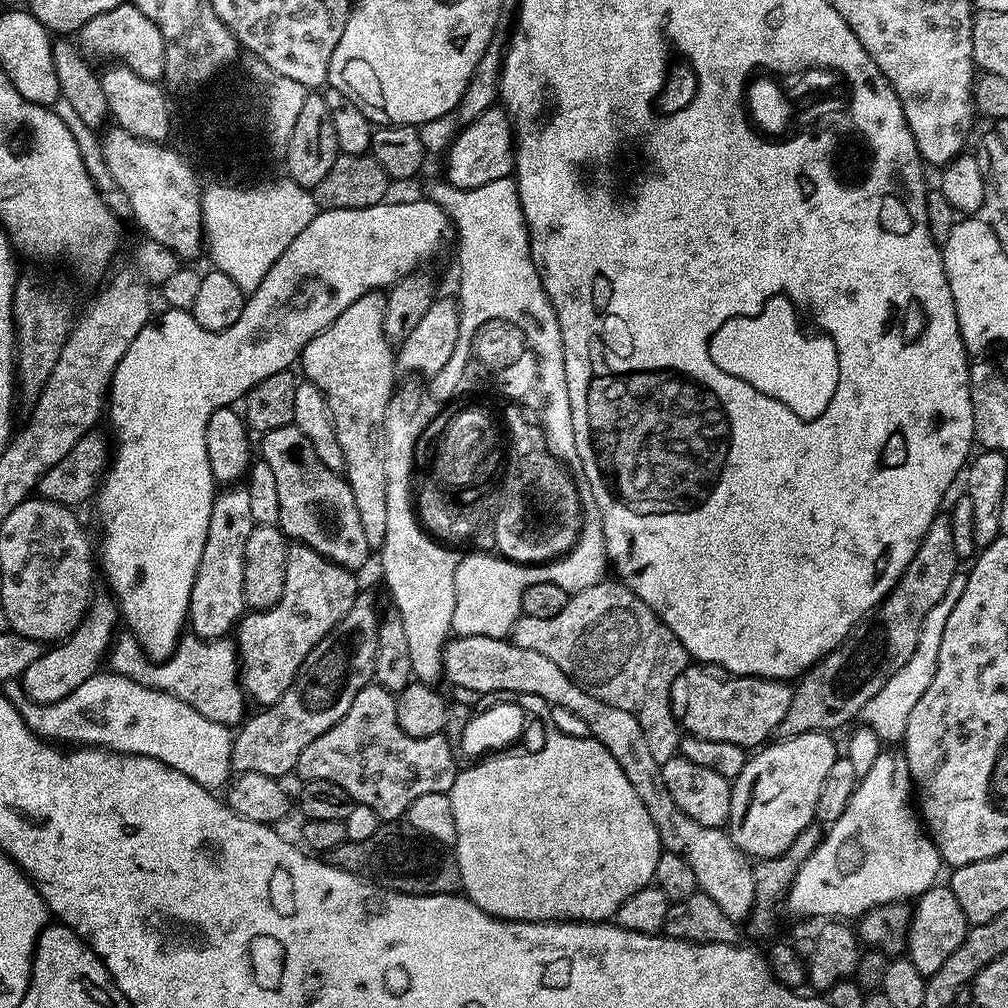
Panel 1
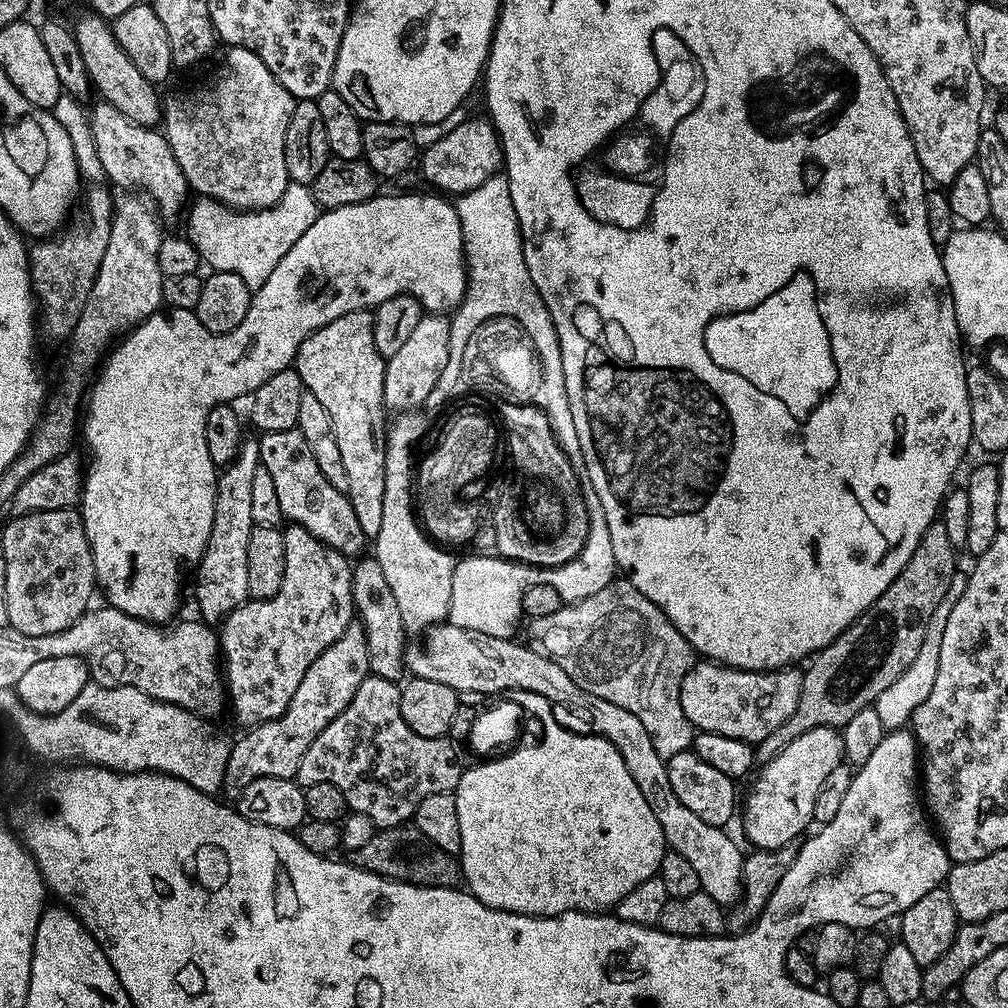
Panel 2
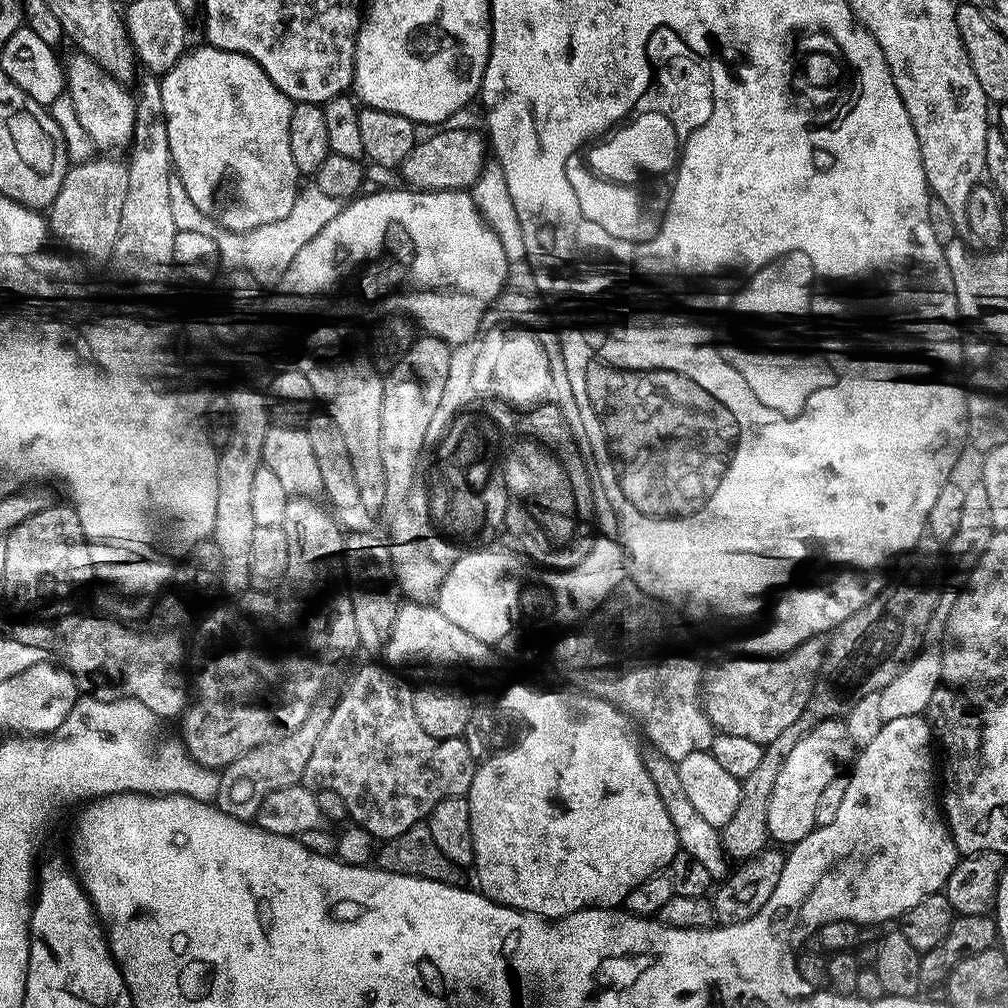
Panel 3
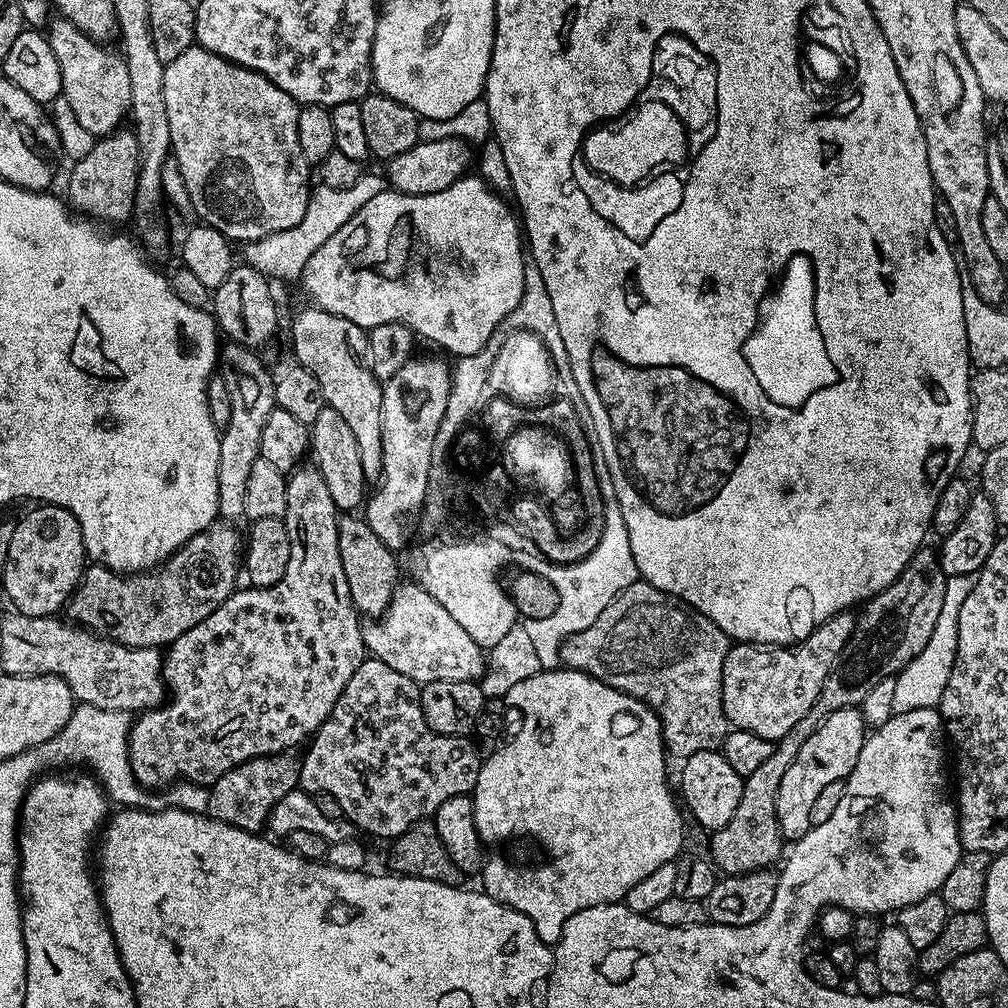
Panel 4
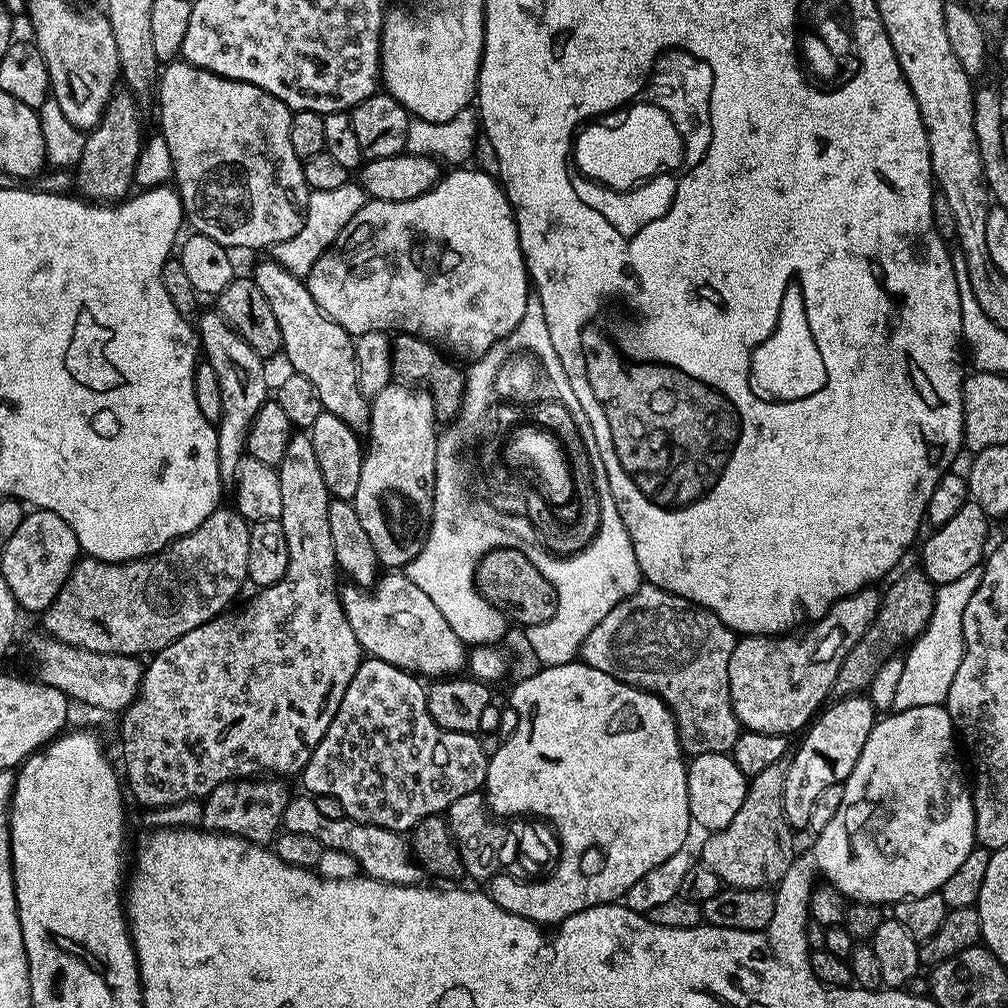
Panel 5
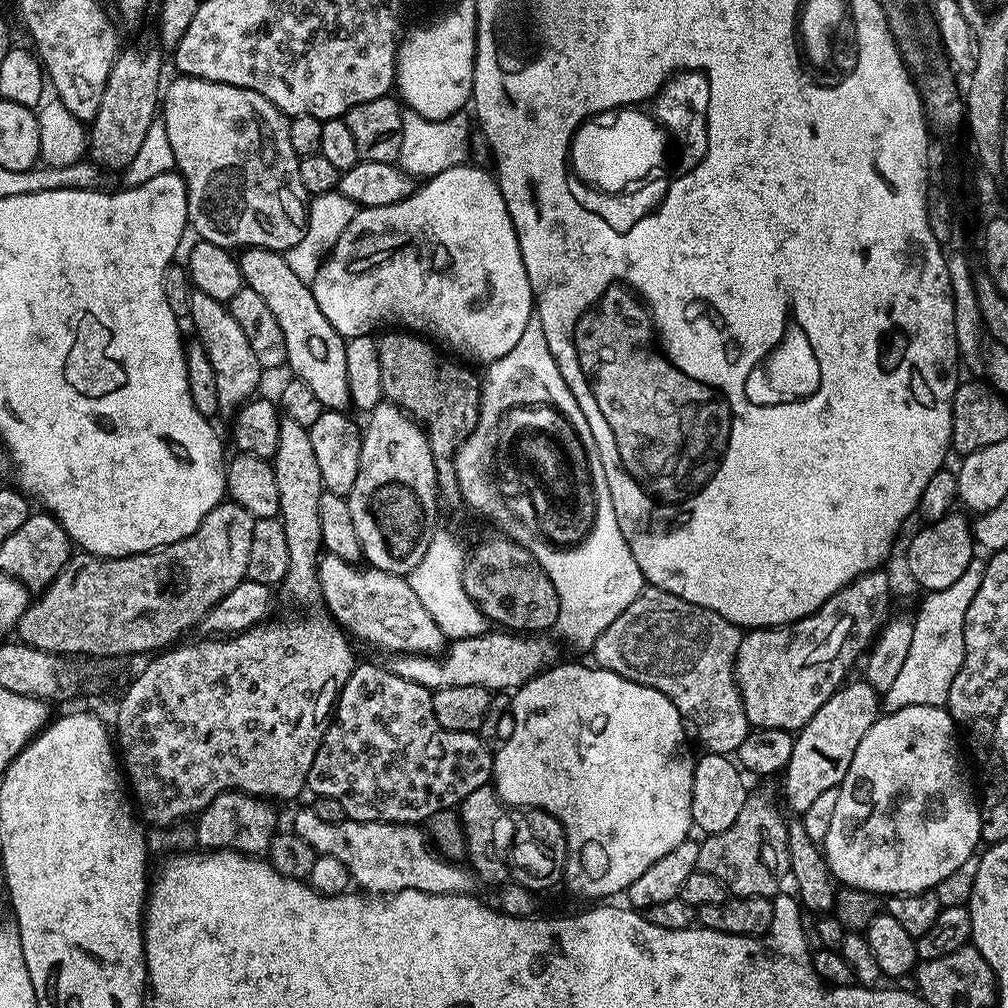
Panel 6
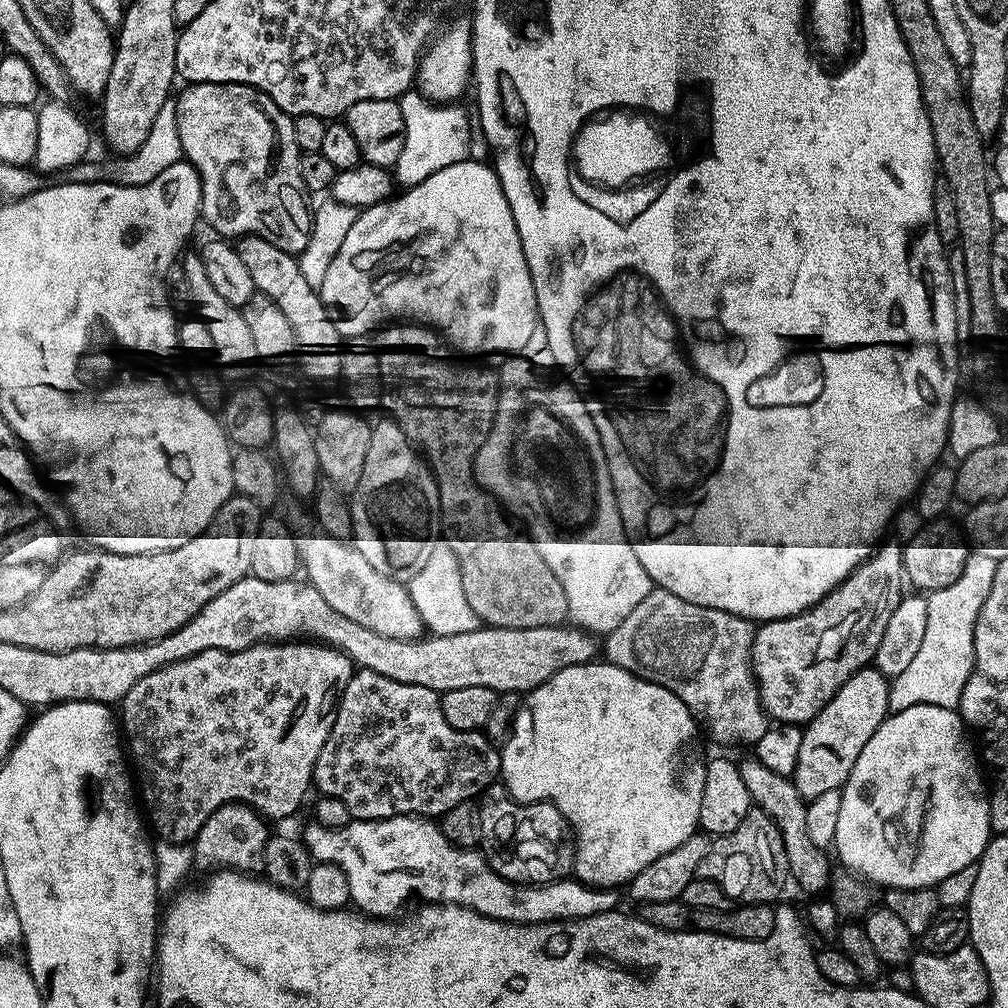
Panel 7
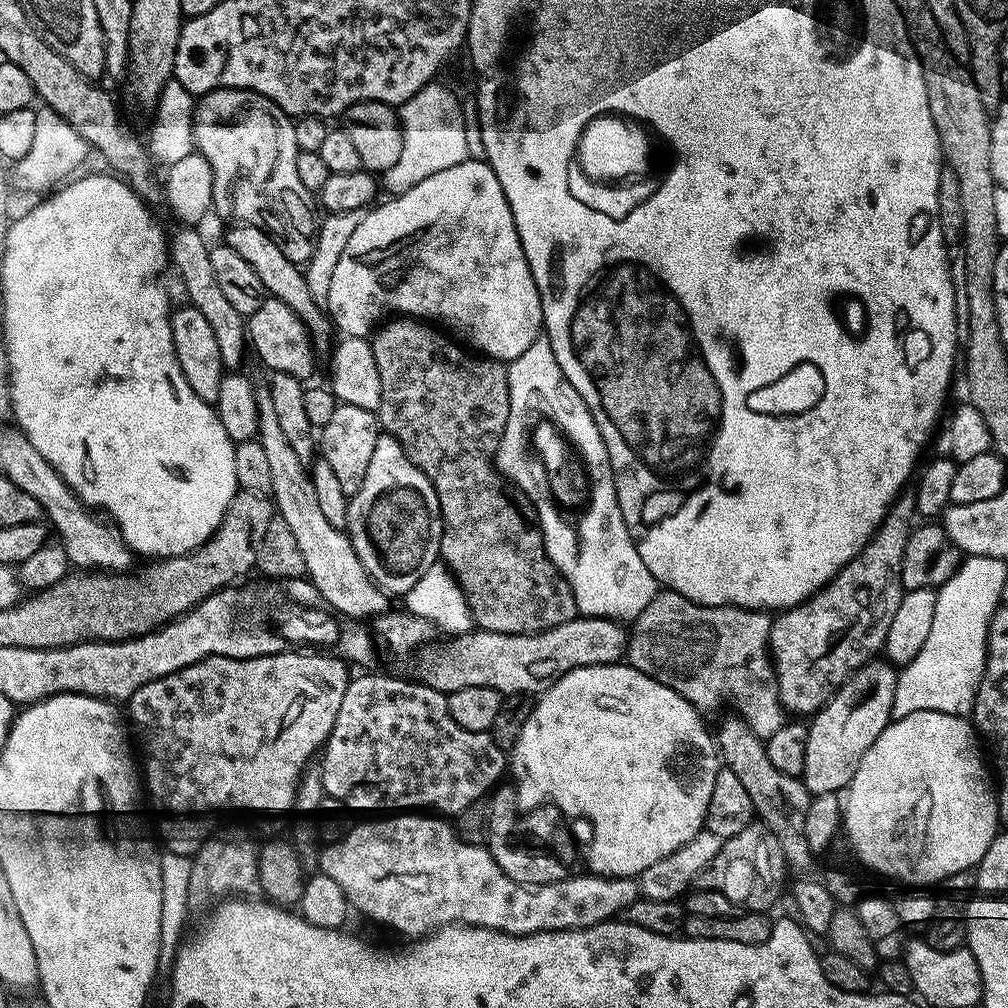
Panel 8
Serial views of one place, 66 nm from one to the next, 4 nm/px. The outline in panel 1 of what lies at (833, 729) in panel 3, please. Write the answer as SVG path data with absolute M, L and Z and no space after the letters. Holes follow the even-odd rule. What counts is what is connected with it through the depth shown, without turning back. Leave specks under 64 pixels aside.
M807 732L777 739L777 744L769 743L755 754L749 755L746 766L742 766L742 774L731 781L730 818L726 825L728 837L732 839L734 846L743 850L745 856L769 860L771 856L782 855L790 842L794 842L794 838L798 838L798 834L802 834L802 830L806 830L816 820L822 782L826 782L826 774L830 774L830 766L834 766L838 758L836 744L832 739L827 732Z

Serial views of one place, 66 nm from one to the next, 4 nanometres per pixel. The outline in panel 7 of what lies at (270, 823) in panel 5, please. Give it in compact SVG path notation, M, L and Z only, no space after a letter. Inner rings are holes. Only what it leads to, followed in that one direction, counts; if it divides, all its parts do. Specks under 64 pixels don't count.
M224 804L198 830L194 841L196 851L195 871L207 873L212 870L235 870L245 874L261 871L264 851L270 835L269 821L249 804Z

